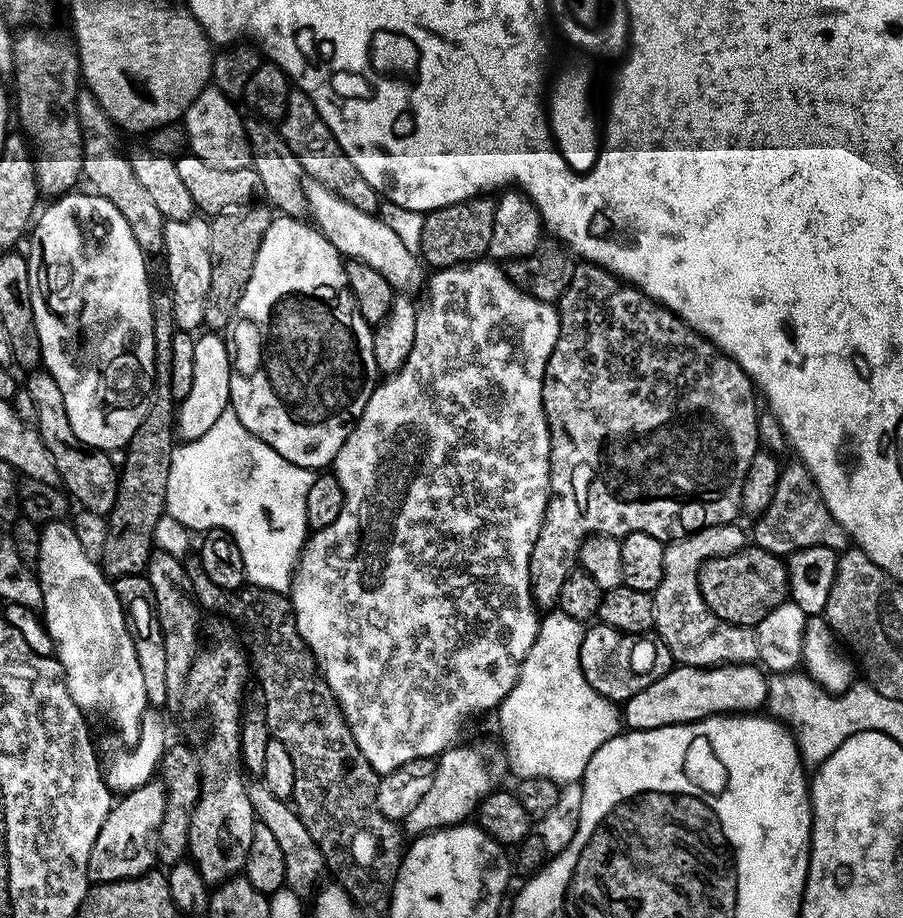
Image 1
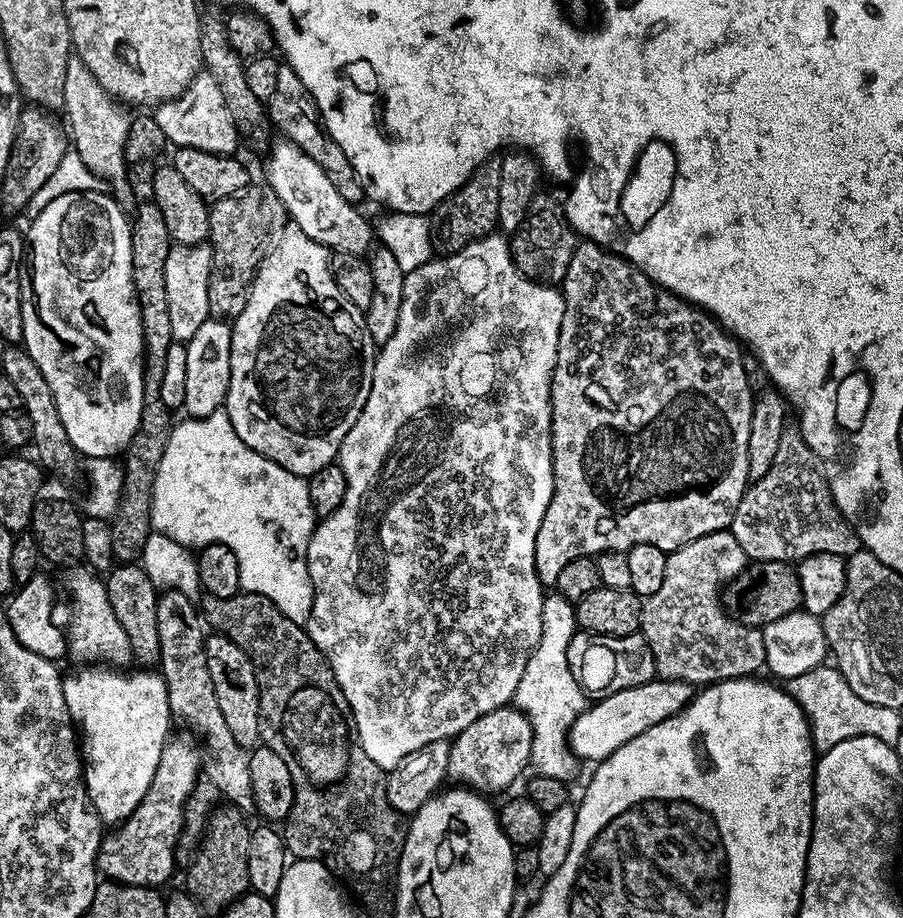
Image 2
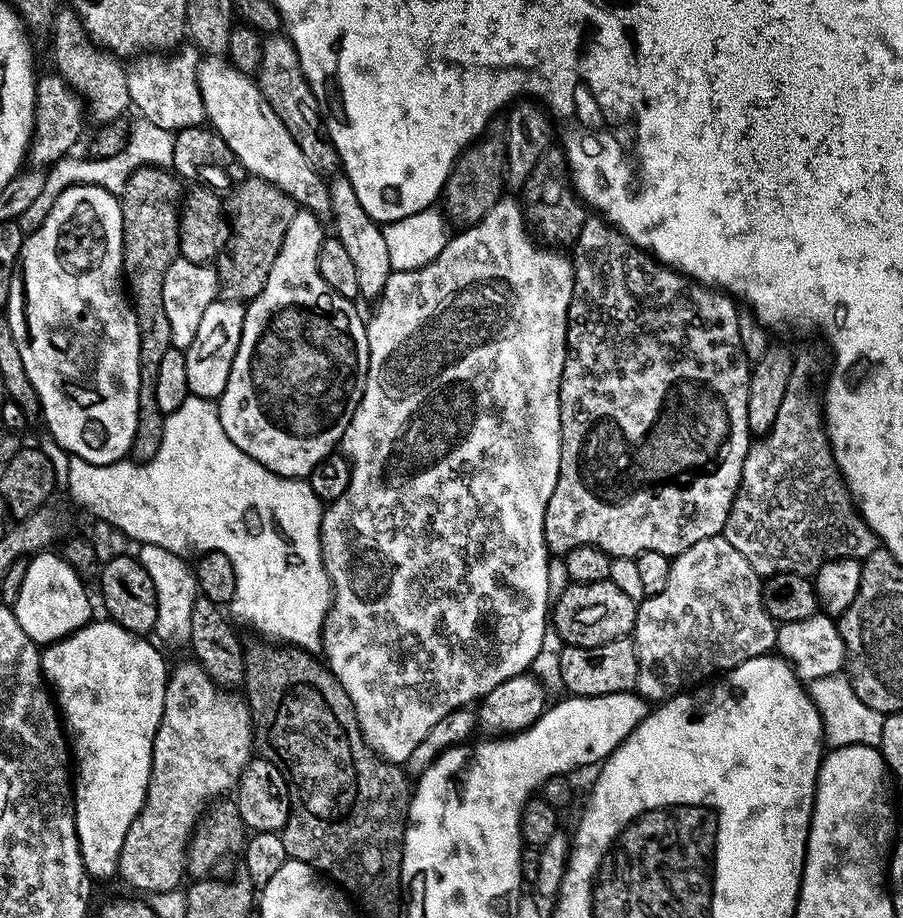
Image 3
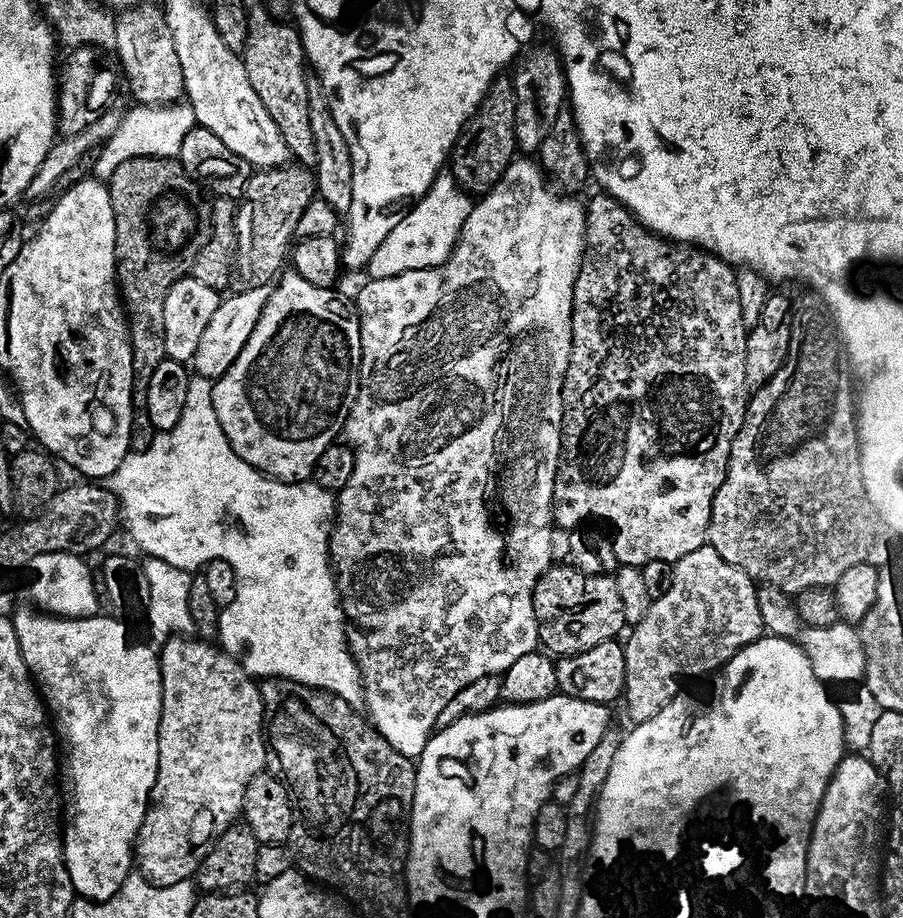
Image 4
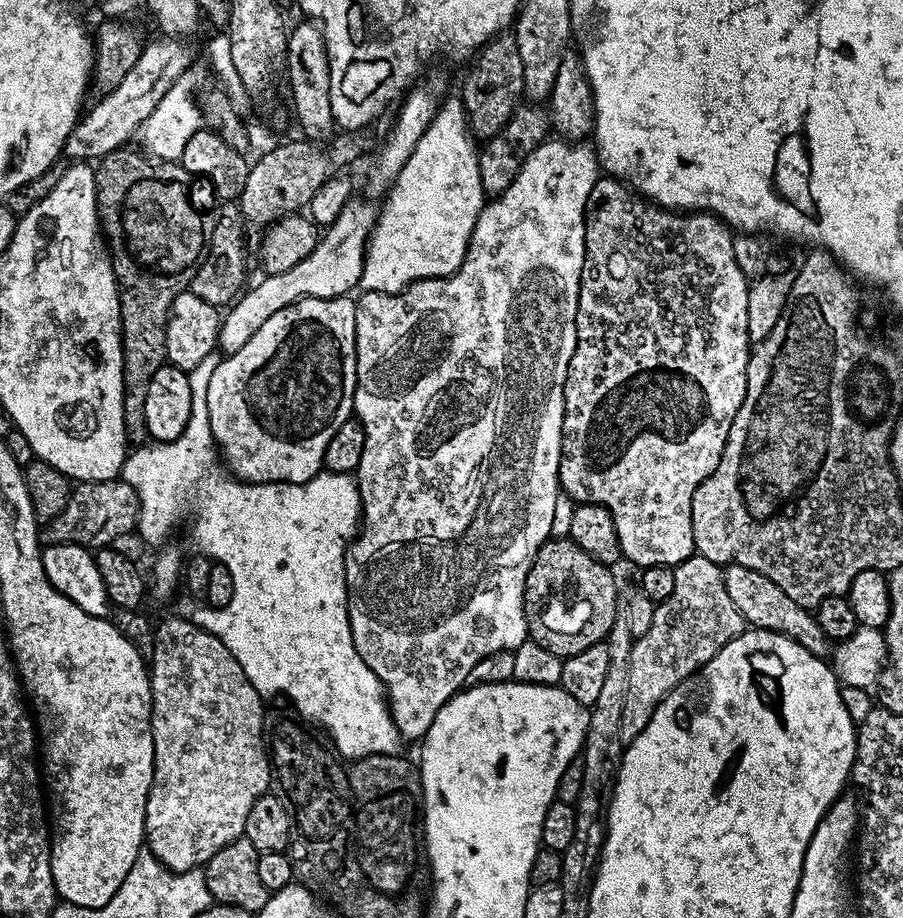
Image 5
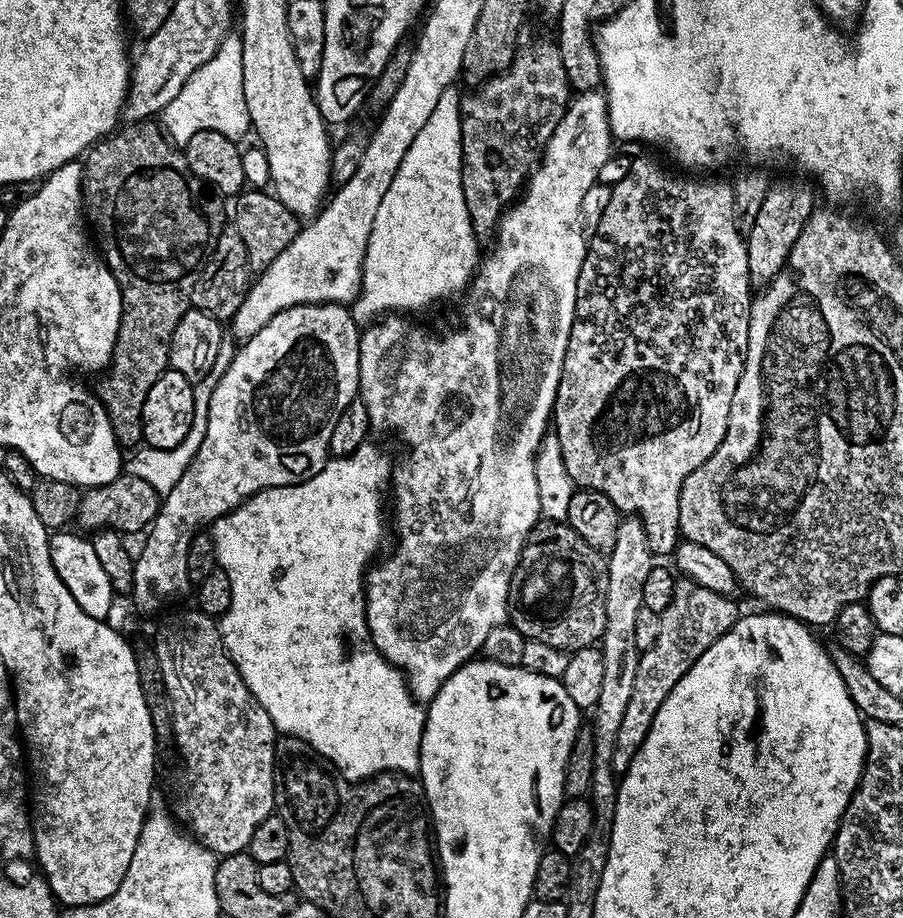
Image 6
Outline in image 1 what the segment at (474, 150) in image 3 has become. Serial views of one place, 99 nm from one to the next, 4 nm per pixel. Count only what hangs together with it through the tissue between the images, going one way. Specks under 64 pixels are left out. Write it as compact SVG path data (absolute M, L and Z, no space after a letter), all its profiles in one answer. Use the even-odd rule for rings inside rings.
M481 194L472 200L464 200L461 204L435 208L433 212L427 213L422 226L419 259L429 269L439 270L459 264L471 264L474 260L487 257L495 209L495 199Z

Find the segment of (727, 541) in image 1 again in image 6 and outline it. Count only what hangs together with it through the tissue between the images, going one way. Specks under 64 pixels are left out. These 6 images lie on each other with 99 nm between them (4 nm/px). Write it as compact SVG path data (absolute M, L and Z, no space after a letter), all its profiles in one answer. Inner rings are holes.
M677 579L674 598L670 598L670 606L660 613L657 641L640 654L638 678L634 678L634 691L630 693L630 703L626 706L622 727L618 730L618 742L614 746L612 768L618 774L628 769L642 742L646 742L654 714L658 714L666 694L674 690L686 670L690 670L690 666L694 666L694 662L698 662L698 658L702 658L702 654L706 654L706 650L710 650L718 638L722 638L736 625L738 611L734 601L714 590L706 590L706 586L698 586L690 579Z

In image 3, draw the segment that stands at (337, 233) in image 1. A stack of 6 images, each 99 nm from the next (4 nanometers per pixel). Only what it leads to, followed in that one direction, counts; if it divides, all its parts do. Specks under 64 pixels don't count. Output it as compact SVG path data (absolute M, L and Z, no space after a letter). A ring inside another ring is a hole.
M204 58L199 61L196 69L196 81L202 94L204 103L204 114L207 123L213 132L216 132L234 150L234 154L240 160L240 165L244 167L245 173L253 177L268 180L271 184L281 188L287 196L292 197L301 209L317 214L324 214L329 211L329 185L322 179L321 173L313 168L312 164L304 155L302 150L298 150L298 142L290 138L290 130L282 126L278 114L270 110L270 102L260 92L260 86L249 73L240 72L224 58Z

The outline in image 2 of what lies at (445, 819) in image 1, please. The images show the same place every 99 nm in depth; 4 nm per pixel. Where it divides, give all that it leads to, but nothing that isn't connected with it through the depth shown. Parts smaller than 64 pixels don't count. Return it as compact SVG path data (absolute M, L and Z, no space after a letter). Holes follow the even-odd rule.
M505 706L474 718L466 730L451 741L448 776L463 782L467 787L481 793L500 792L508 788L529 767L532 759L532 728L524 711L515 706Z

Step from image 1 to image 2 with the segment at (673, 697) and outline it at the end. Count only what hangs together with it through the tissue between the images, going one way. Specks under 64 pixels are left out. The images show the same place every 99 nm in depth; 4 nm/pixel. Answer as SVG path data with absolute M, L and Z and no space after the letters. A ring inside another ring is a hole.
M654 678L642 686L630 686L630 690L618 690L597 699L573 722L570 733L571 750L581 761L602 761L614 754L618 746L626 746L630 738L638 738L642 730L650 730L650 726L658 726L658 722L666 722L666 718L678 714L692 701L693 695L693 685L684 680Z

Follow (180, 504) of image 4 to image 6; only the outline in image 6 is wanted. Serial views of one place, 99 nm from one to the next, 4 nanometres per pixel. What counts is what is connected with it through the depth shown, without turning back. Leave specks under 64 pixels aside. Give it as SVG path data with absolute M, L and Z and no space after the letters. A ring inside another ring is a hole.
M224 335L222 338L222 346L218 346L218 358L214 358L214 366L210 366L210 374L206 374L206 378L195 381L194 422L190 426L190 434L186 434L186 438L182 438L182 442L178 442L178 446L174 446L170 450L150 448L147 446L137 447L135 451L129 455L133 455L129 460L127 457L127 475L133 476L134 478L142 478L142 482L150 482L150 486L154 486L154 490L161 494L169 492L174 486L174 482L178 482L178 478L182 478L182 474L186 470L186 466L190 466L190 462L194 458L198 446L202 446L202 438L206 434L210 394L214 394L214 386L218 386L218 382L222 378L222 374L230 366L230 362L234 362L237 347L237 341L233 339L231 335ZM366 442L362 446L358 446L358 450L354 450L354 454L349 456L338 456L329 459L328 464L318 474L314 474L314 478L310 478L306 482L298 482L290 486L278 486L277 488L267 488L258 494L254 494L250 499L244 500L234 510L230 510L224 516L219 516L217 520L210 526L210 535L214 542L214 551L216 551L216 563L222 570L226 570L226 574L232 583L232 607L229 608L226 615L219 617L218 627L220 629L220 636L224 640L224 648L228 652L229 658L236 663L236 669L242 674L242 678L246 682L246 686L254 694L254 698L258 698L258 702L266 710L266 714L270 714L272 724L276 727L277 733L284 734L289 732L292 736L297 736L300 740L305 740L310 747L316 748L316 752L320 756L325 756L331 767L343 779L353 782L363 782L373 776L380 775L381 772L403 772L405 774L416 774L420 770L420 743L422 742L422 734L424 733L424 718L426 715L425 709L421 707L417 701L412 699L412 692L408 689L408 682L403 672L399 668L394 668L392 663L380 654L377 648L372 645L372 636L368 633L368 619L364 613L364 578L366 569L369 567L372 555L380 548L380 539L384 536L384 516L386 520L386 504L380 499L385 499L386 489L390 484L390 477L392 475L394 464L393 461L388 461L378 449L372 445L372 442Z

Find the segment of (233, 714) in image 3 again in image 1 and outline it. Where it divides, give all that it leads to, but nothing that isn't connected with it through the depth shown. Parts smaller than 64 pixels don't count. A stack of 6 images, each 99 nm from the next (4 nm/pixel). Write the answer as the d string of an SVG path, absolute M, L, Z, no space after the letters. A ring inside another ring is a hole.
M153 778L138 786L133 792L125 792L113 803L98 838L90 846L88 878L93 885L109 884L115 880L129 880L154 868L154 837L166 810L164 781Z

